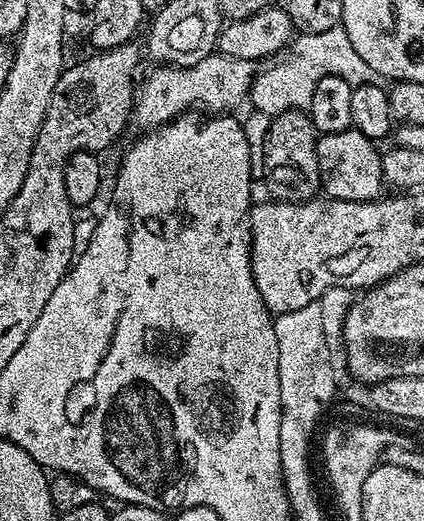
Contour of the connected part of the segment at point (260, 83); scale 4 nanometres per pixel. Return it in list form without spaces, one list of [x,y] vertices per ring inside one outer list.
[[[342,25],[325,29],[325,33],[300,34],[290,44],[286,54],[275,62],[267,65],[272,67],[267,67],[264,71],[262,68],[256,74],[249,96],[250,106],[255,106],[266,117],[306,109],[311,104],[313,89],[317,89],[317,81],[321,81],[321,77],[341,77],[341,81],[348,83],[351,88],[372,82],[376,78],[375,71],[369,69],[369,65],[365,65],[365,60],[358,55],[357,49],[353,49],[353,41],[349,41],[349,33],[345,33]]]

